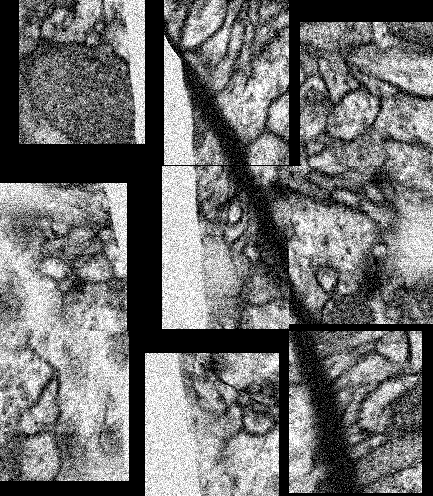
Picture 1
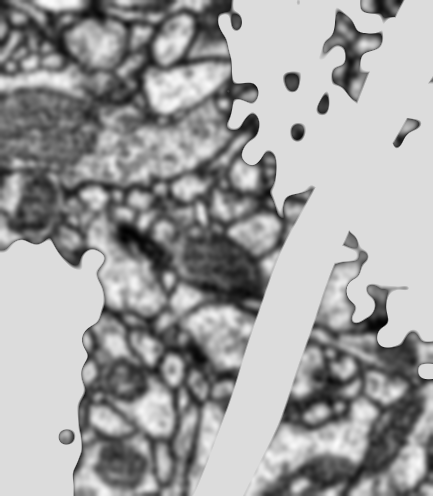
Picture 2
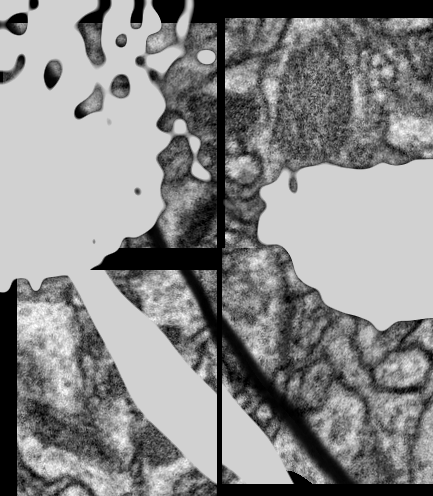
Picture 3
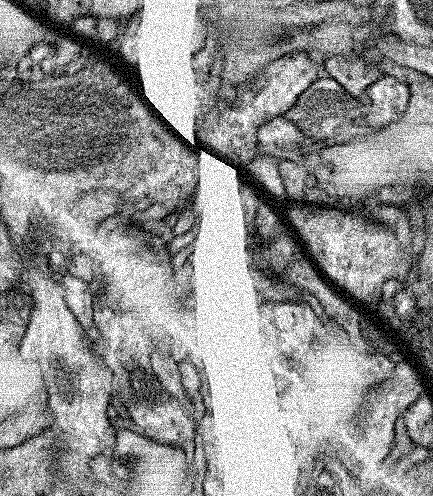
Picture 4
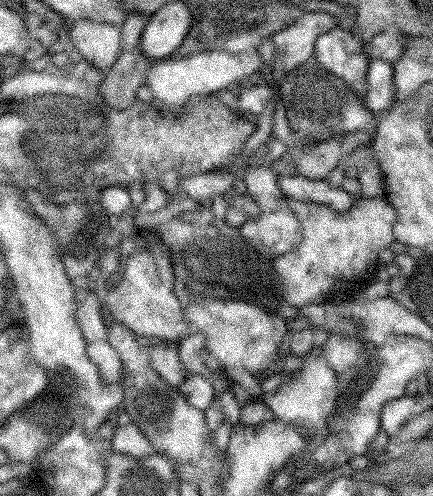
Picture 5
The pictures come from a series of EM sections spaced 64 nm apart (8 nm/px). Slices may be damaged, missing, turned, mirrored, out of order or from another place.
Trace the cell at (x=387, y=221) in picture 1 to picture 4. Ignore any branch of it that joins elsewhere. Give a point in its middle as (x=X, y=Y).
(x=395, y=217)

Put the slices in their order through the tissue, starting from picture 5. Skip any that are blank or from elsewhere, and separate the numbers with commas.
5, 2, 3, 4, 1

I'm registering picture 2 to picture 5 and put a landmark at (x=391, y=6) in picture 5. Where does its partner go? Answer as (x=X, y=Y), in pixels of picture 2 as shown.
(x=375, y=4)

